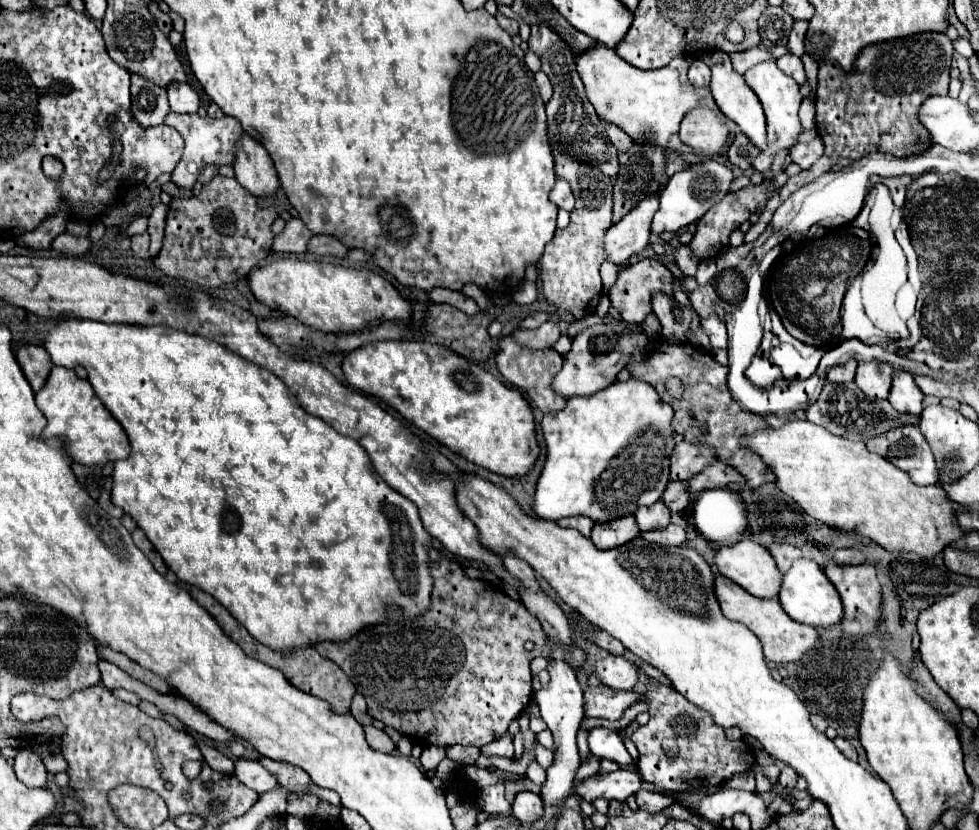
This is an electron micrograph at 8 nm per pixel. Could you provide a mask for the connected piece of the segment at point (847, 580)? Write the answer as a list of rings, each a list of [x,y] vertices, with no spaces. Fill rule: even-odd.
[[[829,560],[829,564],[825,566],[825,574],[831,580],[831,584],[837,588],[843,602],[843,620],[839,622],[843,634],[851,634],[851,636],[875,634],[881,622],[881,586],[875,568],[871,564],[837,566],[835,562]]]

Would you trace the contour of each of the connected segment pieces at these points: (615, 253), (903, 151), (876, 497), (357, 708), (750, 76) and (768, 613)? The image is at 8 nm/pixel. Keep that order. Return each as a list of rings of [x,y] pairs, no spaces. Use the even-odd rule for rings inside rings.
[[[651,196],[635,206],[621,222],[613,224],[605,234],[605,254],[607,260],[625,266],[627,260],[639,254],[649,244],[649,228],[653,214],[657,212],[659,196]]]
[[[925,32],[901,40],[881,42],[861,50],[855,70],[843,72],[837,64],[819,64],[819,86],[815,94],[817,130],[825,144],[825,154],[809,170],[791,176],[785,186],[777,188],[767,200],[759,222],[745,234],[745,242],[757,236],[771,222],[773,212],[797,188],[813,182],[823,172],[831,170],[841,158],[861,158],[869,152],[889,152],[893,156],[915,156],[931,148],[931,136],[921,126],[917,114],[921,104],[933,94],[947,94],[949,68],[953,58],[953,44],[945,34]]]
[[[787,420],[783,426],[761,428],[753,434],[741,436],[741,442],[747,450],[759,454],[775,472],[775,484],[783,494],[791,496],[809,516],[821,520],[827,526],[839,528],[843,532],[853,532],[859,536],[871,538],[875,544],[897,550],[897,552],[915,552],[919,556],[931,558],[941,552],[945,546],[953,544],[963,536],[955,520],[955,502],[947,502],[947,494],[939,484],[933,486],[915,486],[911,478],[883,460],[877,454],[871,454],[863,442],[853,442],[841,436],[833,436],[823,426],[815,426],[809,420]]]
[[[355,694],[353,696],[353,704],[351,704],[351,714],[355,716],[355,720],[359,722],[359,724],[371,724],[373,722],[373,718],[367,714],[367,706],[365,706],[365,698],[363,696],[359,696],[359,694]]]
[[[765,60],[765,62],[759,62],[757,66],[753,66],[751,70],[747,70],[745,74],[745,82],[747,86],[755,92],[755,96],[759,98],[763,110],[765,110],[765,116],[767,116],[767,140],[769,140],[769,148],[765,152],[761,152],[753,162],[751,166],[757,170],[757,172],[767,172],[771,168],[771,162],[773,162],[773,156],[777,150],[783,150],[783,148],[791,148],[795,144],[795,138],[797,134],[801,132],[801,122],[799,122],[799,104],[801,104],[801,94],[799,94],[799,86],[795,80],[787,78],[775,64],[775,60]]]
[[[719,574],[715,576],[715,594],[717,594],[717,600],[721,604],[723,614],[729,620],[743,622],[753,634],[757,634],[757,638],[763,644],[763,654],[765,654],[765,658],[769,662],[775,662],[775,664],[799,662],[809,650],[813,650],[815,642],[819,640],[817,628],[791,620],[787,616],[787,612],[779,606],[777,598],[771,598],[771,600],[755,598],[755,596],[747,594],[741,586],[735,586],[735,582],[731,582],[731,580],[727,580],[727,578],[719,576]]]

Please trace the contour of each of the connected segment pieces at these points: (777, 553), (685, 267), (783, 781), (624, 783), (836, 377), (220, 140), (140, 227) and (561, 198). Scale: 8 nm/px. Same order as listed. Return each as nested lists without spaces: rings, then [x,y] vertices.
[[[771,544],[767,550],[775,558],[775,562],[777,562],[777,566],[779,566],[781,572],[789,570],[789,566],[793,564],[793,560],[801,558],[801,550],[795,548],[795,546],[789,546],[789,544]]]
[[[679,246],[677,252],[675,252],[675,262],[677,262],[677,266],[681,268],[681,272],[683,272],[685,276],[695,276],[697,266],[699,266],[701,260],[695,258],[695,254],[691,252],[689,246]]]
[[[785,766],[785,768],[781,770],[779,784],[785,786],[785,788],[795,788],[795,784],[797,784],[797,774],[795,774],[795,770],[791,770],[791,766]]]
[[[619,768],[611,774],[595,774],[581,782],[575,792],[579,792],[587,802],[593,802],[597,798],[605,798],[607,802],[617,800],[625,802],[627,796],[635,794],[643,786],[643,778],[637,774],[637,770],[625,770]]]
[[[849,360],[849,362],[845,362],[845,364],[833,366],[833,368],[827,372],[827,380],[829,380],[829,382],[835,382],[835,384],[853,382],[853,378],[855,378],[855,368],[857,368],[857,362],[855,362],[855,360]]]
[[[169,112],[167,118],[165,118],[165,124],[175,128],[185,140],[183,158],[179,160],[179,164],[175,166],[173,176],[171,176],[171,180],[177,186],[193,188],[203,164],[217,164],[217,166],[233,164],[233,160],[235,160],[235,142],[239,140],[239,134],[241,134],[241,124],[235,118],[223,116],[221,120],[213,120],[209,116],[201,118],[199,114],[175,114],[175,112]]]
[[[139,214],[137,218],[133,218],[133,222],[129,224],[127,228],[127,234],[133,236],[133,234],[139,234],[139,232],[145,232],[147,230],[147,214]]]
[[[557,180],[555,188],[549,194],[551,202],[555,202],[559,208],[571,210],[573,208],[573,192],[571,192],[571,184],[567,184],[567,180]]]

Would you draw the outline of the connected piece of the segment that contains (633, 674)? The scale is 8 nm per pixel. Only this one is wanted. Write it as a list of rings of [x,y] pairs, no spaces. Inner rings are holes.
[[[609,654],[607,658],[597,660],[595,674],[603,686],[619,690],[631,690],[637,682],[637,666],[627,662],[623,656]]]

